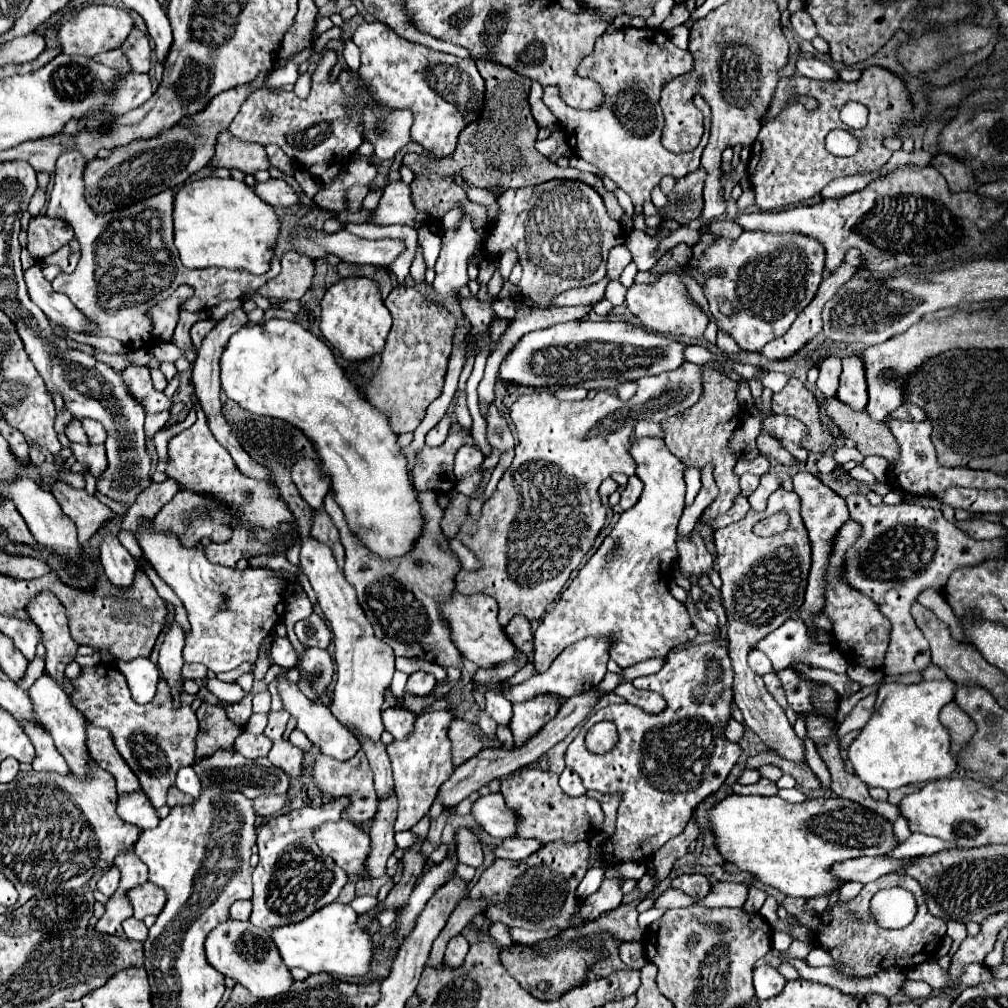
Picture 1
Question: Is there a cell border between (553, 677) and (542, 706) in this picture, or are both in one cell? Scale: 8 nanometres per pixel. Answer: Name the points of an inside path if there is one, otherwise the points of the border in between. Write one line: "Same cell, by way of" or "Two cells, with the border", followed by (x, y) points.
Two cells, with the border (512, 704), (519, 704), (520, 702), (534, 700), (535, 697), (542, 696), (543, 693), (552, 693), (560, 697)

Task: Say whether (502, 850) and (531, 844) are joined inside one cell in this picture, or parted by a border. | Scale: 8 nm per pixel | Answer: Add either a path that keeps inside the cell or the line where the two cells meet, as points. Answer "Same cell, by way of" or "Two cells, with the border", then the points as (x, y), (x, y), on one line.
Same cell, by way of (510, 854)

